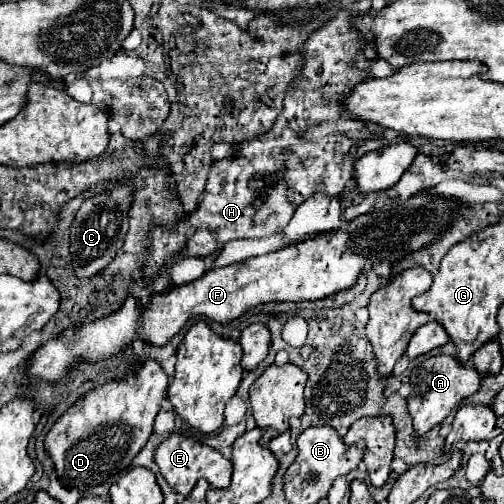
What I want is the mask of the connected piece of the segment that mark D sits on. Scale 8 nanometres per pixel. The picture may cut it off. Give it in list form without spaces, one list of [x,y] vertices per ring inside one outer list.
[[[155,360],[137,364],[127,378],[109,382],[79,398],[49,430],[45,452],[55,464],[55,474],[65,488],[87,492],[113,474],[129,468],[153,432],[153,420],[167,390],[167,376]]]

